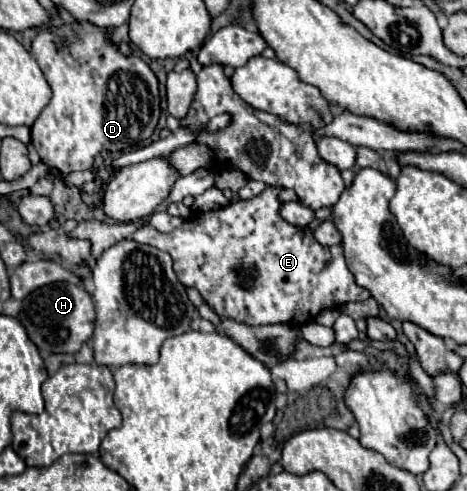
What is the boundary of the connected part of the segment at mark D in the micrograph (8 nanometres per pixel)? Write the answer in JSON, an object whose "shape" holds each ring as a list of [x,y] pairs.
{"shape":[[[87,21],[43,29],[33,41],[31,55],[43,69],[53,91],[51,101],[31,127],[31,141],[45,165],[51,165],[65,175],[71,171],[85,171],[91,169],[97,153],[131,151],[155,131],[159,121],[159,83],[155,73],[145,61],[129,61],[115,45],[109,45],[103,29]]]}

